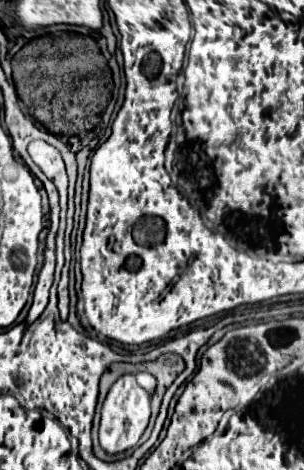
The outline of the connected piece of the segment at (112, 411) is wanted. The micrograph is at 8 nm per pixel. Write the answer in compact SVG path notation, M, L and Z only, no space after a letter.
M134 374L120 376L106 394L102 404L102 420L100 420L100 446L108 454L124 452L138 444L142 432L146 430L150 420L150 394L138 386Z

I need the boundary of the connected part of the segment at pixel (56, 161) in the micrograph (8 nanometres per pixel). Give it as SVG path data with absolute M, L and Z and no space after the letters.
M44 140L30 142L28 152L30 152L30 158L34 160L34 164L46 174L46 178L50 178L56 184L56 188L60 192L60 208L62 208L62 180L68 180L68 176L66 176L60 152L54 146L46 144Z

